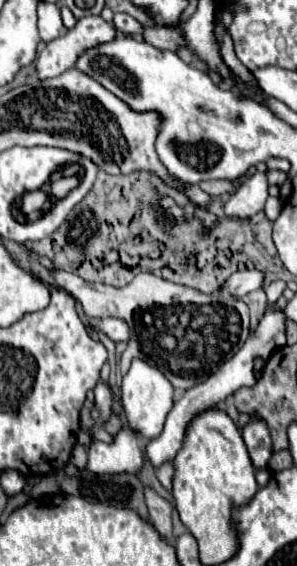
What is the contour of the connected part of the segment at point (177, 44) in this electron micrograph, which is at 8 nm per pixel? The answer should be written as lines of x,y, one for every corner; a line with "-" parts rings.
145,27
143,37
153,47
167,49
167,51
179,51
187,45
183,35
177,29
169,29
169,27

